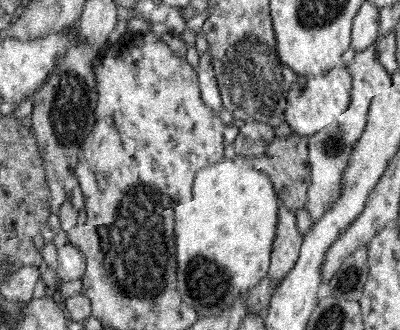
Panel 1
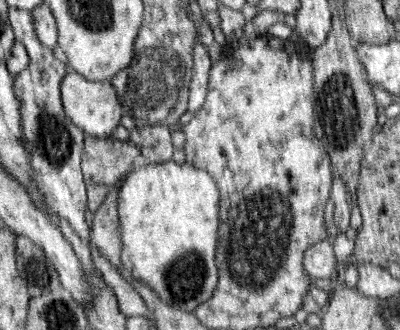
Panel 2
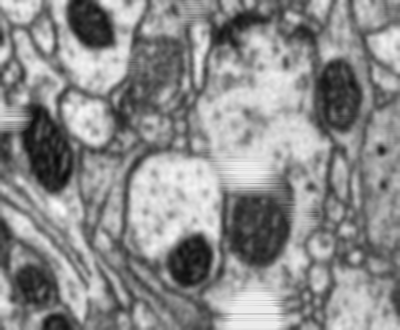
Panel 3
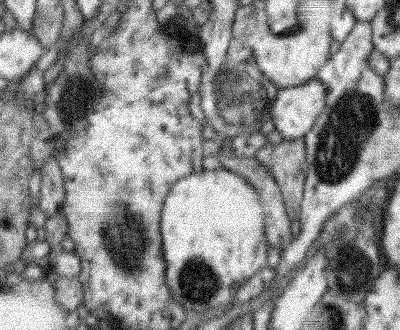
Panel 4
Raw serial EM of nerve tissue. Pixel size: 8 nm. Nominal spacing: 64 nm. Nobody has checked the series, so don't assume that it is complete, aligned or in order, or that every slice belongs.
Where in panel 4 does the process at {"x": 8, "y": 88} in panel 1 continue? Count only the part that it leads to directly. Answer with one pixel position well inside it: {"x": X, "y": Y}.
{"x": 13, "y": 58}

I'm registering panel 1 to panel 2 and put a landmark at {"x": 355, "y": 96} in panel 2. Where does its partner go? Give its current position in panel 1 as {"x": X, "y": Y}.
{"x": 54, "y": 92}

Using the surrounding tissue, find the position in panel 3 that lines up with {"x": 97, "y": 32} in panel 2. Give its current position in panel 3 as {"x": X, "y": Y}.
{"x": 95, "y": 46}

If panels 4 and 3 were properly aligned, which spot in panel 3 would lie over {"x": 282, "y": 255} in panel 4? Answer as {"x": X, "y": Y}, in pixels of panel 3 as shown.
{"x": 107, "y": 236}

